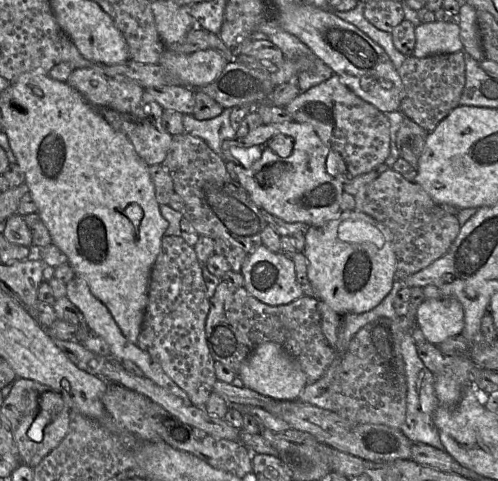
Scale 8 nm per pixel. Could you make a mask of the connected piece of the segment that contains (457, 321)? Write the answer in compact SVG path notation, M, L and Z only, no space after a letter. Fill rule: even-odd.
M453 296L425 299L417 309L415 326L421 329L426 342L439 345L462 333L463 307Z

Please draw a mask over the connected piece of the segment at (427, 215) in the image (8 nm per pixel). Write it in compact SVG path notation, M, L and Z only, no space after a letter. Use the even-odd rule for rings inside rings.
M389 168L362 186L355 195L355 210L384 224L391 232L396 255L396 280L403 281L442 257L456 239L461 225L457 215L435 203L424 189Z

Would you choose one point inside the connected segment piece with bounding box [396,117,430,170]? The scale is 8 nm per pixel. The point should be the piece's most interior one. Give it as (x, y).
(410, 140)

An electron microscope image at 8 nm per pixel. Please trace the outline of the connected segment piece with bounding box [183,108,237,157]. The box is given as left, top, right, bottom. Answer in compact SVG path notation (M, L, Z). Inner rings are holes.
M225 108L220 115L209 120L198 120L193 115L184 114L184 130L203 139L216 154L223 157L223 141L237 138L237 128L230 121L231 110L232 108Z

